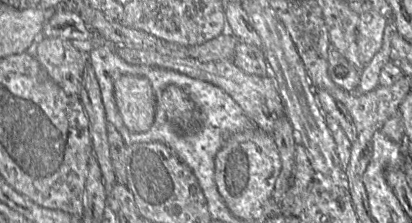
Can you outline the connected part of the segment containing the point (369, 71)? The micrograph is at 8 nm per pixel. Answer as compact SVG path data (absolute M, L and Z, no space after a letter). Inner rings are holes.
M389 19L384 31L382 46L372 60L363 67L361 80L357 89L354 90L355 92L366 93L379 87L381 69L390 61L390 46L393 30L393 19Z

